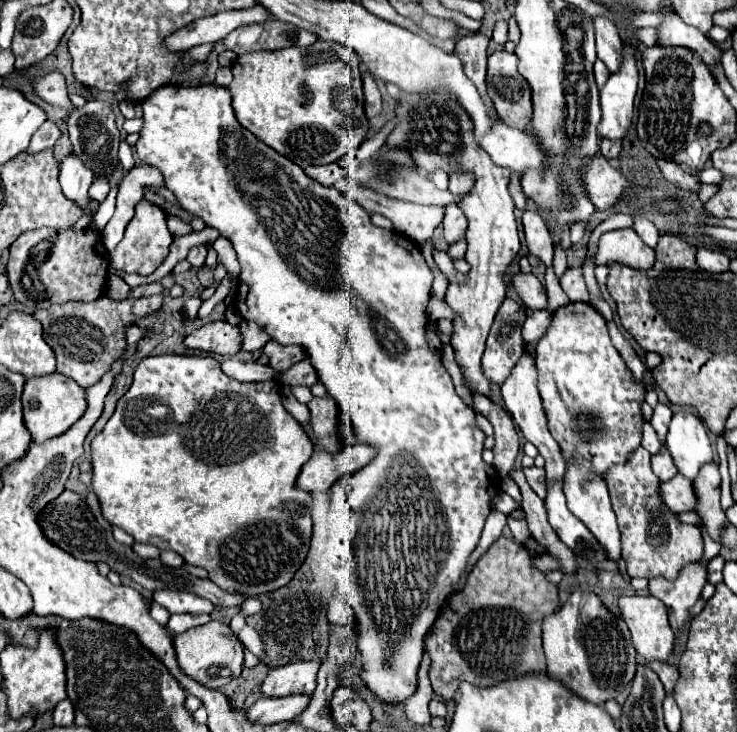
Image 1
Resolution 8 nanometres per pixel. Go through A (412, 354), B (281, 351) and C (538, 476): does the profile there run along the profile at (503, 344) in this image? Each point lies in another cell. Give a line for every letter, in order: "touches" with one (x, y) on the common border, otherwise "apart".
A: apart
B: apart
C: apart

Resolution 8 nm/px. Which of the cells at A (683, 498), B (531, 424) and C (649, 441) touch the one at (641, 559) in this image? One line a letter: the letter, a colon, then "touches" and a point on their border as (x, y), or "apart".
A: touches (662, 501)
B: apart
C: touches (646, 450)

